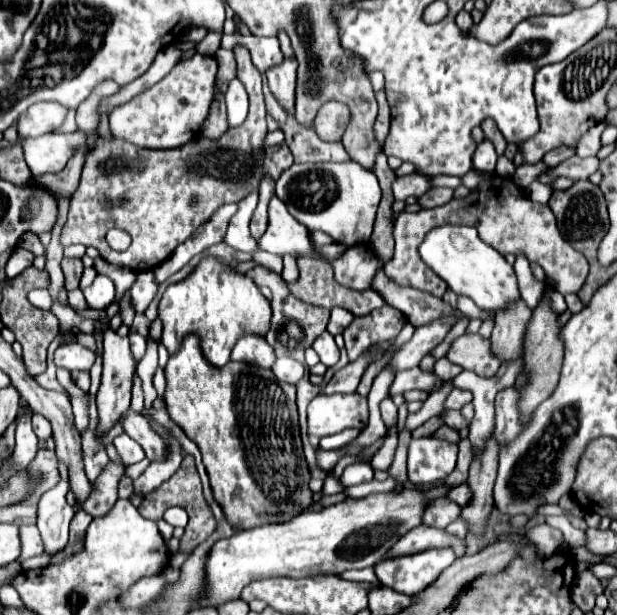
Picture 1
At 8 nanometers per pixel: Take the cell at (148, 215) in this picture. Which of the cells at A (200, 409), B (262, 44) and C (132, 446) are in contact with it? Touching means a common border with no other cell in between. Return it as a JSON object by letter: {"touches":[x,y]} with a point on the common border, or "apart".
{"A":"apart","B":{"touches":[250,58]},"C":"apart"}

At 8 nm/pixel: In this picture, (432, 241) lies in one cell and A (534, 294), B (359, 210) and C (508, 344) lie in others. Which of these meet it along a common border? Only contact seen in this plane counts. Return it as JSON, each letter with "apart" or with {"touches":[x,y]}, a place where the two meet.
{"A":{"touches":[517,282]},"B":"apart","C":{"touches":[508,307]}}

